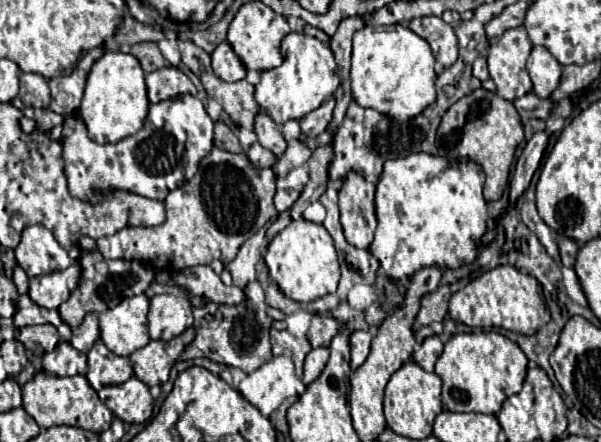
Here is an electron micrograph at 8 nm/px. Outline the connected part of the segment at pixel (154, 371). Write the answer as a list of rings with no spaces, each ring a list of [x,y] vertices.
[[[187,328],[181,336],[163,342],[163,340],[151,340],[147,346],[135,350],[129,360],[133,364],[135,376],[145,382],[147,386],[165,384],[169,380],[169,370],[183,352],[183,348],[193,340],[195,332],[193,328]]]

